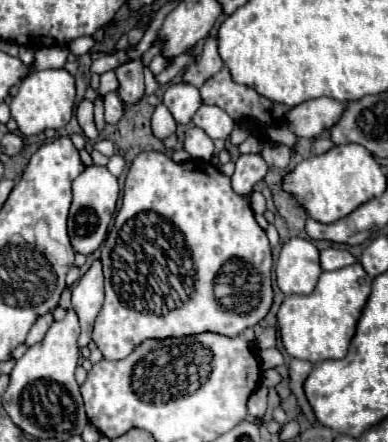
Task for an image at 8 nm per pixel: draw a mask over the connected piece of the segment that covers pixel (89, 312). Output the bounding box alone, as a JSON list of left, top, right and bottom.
[73,261,103,347]

